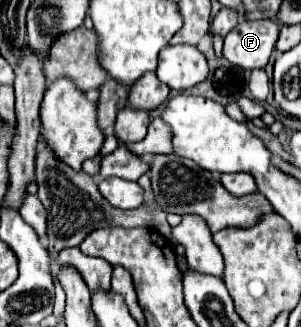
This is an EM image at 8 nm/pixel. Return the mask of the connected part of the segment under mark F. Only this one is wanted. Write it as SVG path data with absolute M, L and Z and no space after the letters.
M241 20L223 44L223 56L245 70L265 68L275 42L279 38L279 24L273 20Z

